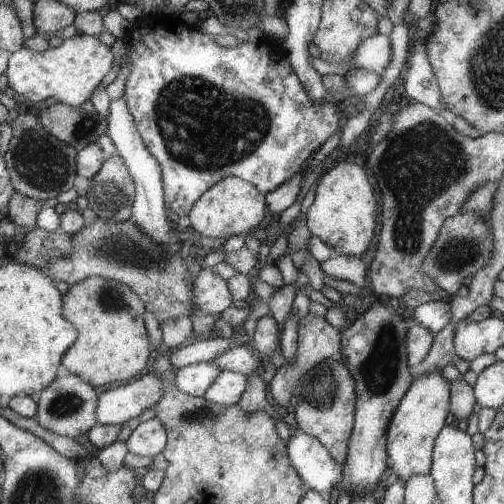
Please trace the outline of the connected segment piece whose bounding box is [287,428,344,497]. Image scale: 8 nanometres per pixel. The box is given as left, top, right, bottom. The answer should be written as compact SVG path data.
M299 428L291 431L287 450L292 463L311 490L328 497L343 482L343 466L318 438Z

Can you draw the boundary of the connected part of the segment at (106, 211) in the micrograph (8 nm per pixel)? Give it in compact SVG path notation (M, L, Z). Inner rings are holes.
M115 152L92 178L87 199L89 207L99 218L121 223L131 220L133 194L135 180L129 174L122 155Z

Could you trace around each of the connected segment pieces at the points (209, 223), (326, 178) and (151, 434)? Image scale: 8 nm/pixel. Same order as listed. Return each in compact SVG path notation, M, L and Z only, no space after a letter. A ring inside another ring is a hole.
M229 177L212 186L191 209L190 228L209 238L253 234L267 216L266 194L244 178Z
M338 160L317 181L314 202L306 215L312 234L327 241L339 255L359 257L365 254L377 234L379 218L377 194L367 178L367 172L353 162Z
M153 418L141 423L126 440L128 452L153 458L164 452L168 441L168 432L163 423Z

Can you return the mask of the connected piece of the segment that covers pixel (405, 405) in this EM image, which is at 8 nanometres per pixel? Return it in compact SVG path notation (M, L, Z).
M435 371L414 380L404 399L399 403L388 428L389 466L397 478L407 482L415 475L428 475L432 472L434 448L439 434L442 433L447 416L451 414L450 391L452 382L443 378L440 371Z

